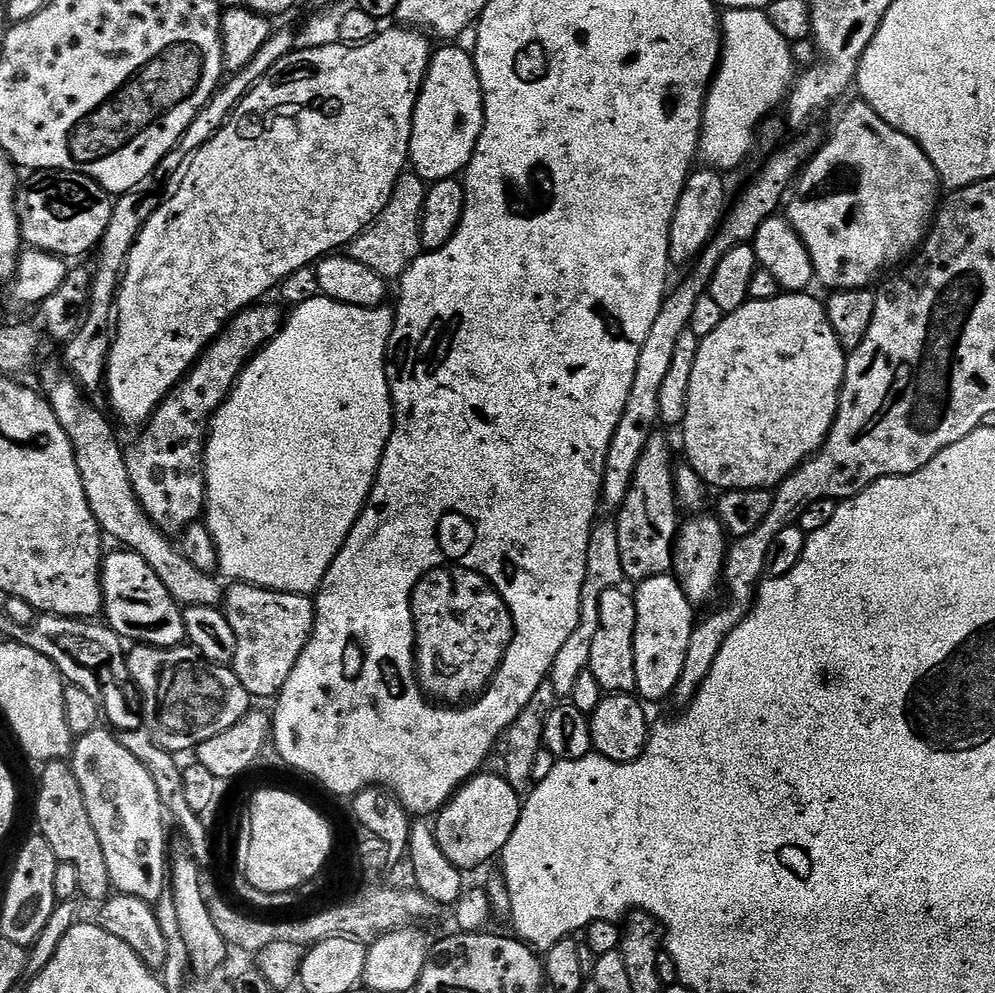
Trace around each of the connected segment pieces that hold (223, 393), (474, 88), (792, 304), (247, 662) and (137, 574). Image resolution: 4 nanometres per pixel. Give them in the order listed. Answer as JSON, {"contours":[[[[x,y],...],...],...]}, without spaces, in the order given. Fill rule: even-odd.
{"contours":[[[[257,302],[243,312],[237,312],[223,332],[204,349],[204,355],[192,365],[191,372],[168,393],[168,396],[156,407],[151,420],[143,425],[140,437],[127,449],[130,482],[140,499],[140,505],[160,531],[165,534],[183,533],[189,524],[195,524],[205,515],[208,487],[204,481],[204,445],[208,435],[209,421],[212,415],[220,409],[220,405],[232,393],[236,379],[244,371],[249,360],[280,333],[280,328],[286,319],[285,313],[279,312],[269,302]]],[[[440,47],[433,51],[428,73],[424,75],[424,85],[420,88],[412,119],[412,141],[408,147],[411,167],[425,182],[459,177],[472,161],[484,129],[484,91],[473,53],[464,48]]],[[[779,294],[769,300],[751,300],[741,303],[736,311],[729,312],[708,335],[700,340],[700,349],[696,352],[694,374],[690,374],[688,387],[688,405],[684,411],[684,448],[688,451],[687,463],[696,469],[704,479],[705,485],[712,484],[719,490],[734,488],[775,489],[791,472],[796,471],[805,460],[817,455],[828,439],[832,423],[836,421],[836,411],[840,405],[840,390],[844,386],[844,366],[846,350],[834,334],[828,321],[828,314],[823,303],[820,304],[809,294]]],[[[236,582],[233,588],[223,593],[222,611],[230,622],[236,639],[236,656],[232,659],[231,669],[238,682],[246,686],[249,696],[279,696],[286,678],[290,678],[290,670],[298,662],[306,642],[312,637],[312,627],[316,625],[316,605],[311,595],[300,596],[297,592],[275,592],[272,588],[257,588],[255,584]]],[[[131,550],[109,551],[100,570],[100,585],[104,591],[103,615],[108,627],[125,641],[149,644],[152,648],[178,648],[185,643],[186,626],[181,605],[162,586],[162,578],[137,552]]]]}

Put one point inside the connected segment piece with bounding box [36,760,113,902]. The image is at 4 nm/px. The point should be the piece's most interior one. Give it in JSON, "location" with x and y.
{"location":[61,811]}

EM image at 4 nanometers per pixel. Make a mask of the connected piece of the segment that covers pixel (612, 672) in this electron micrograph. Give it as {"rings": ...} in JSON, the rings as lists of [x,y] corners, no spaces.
{"rings":[[[620,586],[607,588],[600,596],[600,621],[588,646],[587,671],[591,679],[608,694],[632,694],[636,692],[634,670],[634,630],[636,629],[636,602],[631,591],[623,592]]]}

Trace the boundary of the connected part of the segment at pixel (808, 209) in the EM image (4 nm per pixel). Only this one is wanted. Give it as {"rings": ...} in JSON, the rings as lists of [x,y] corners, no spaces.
{"rings":[[[857,102],[841,114],[832,137],[805,163],[795,181],[792,201],[791,196],[787,201],[786,219],[802,238],[817,281],[837,292],[867,289],[872,286],[868,284],[875,285],[881,279],[883,268],[895,269],[923,245],[938,211],[940,192],[942,196],[940,176],[922,149],[906,134],[891,128],[870,105]]]}

